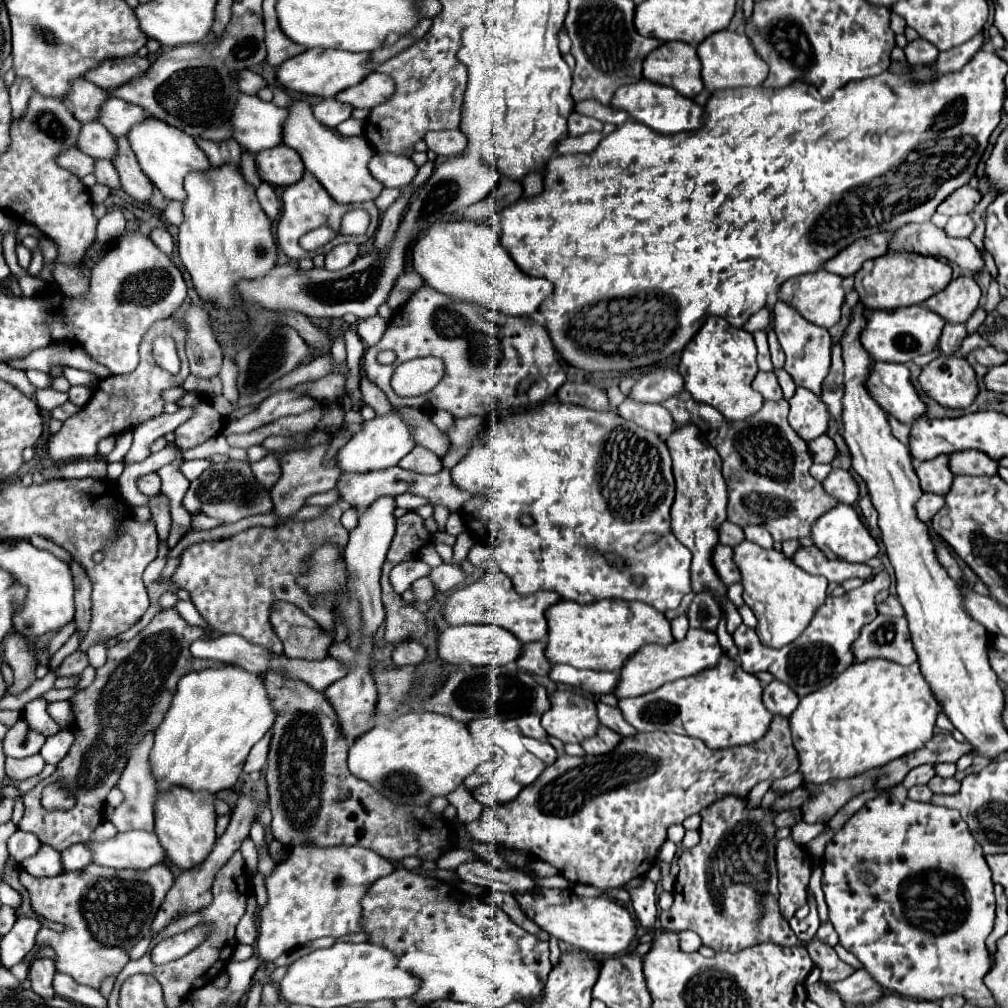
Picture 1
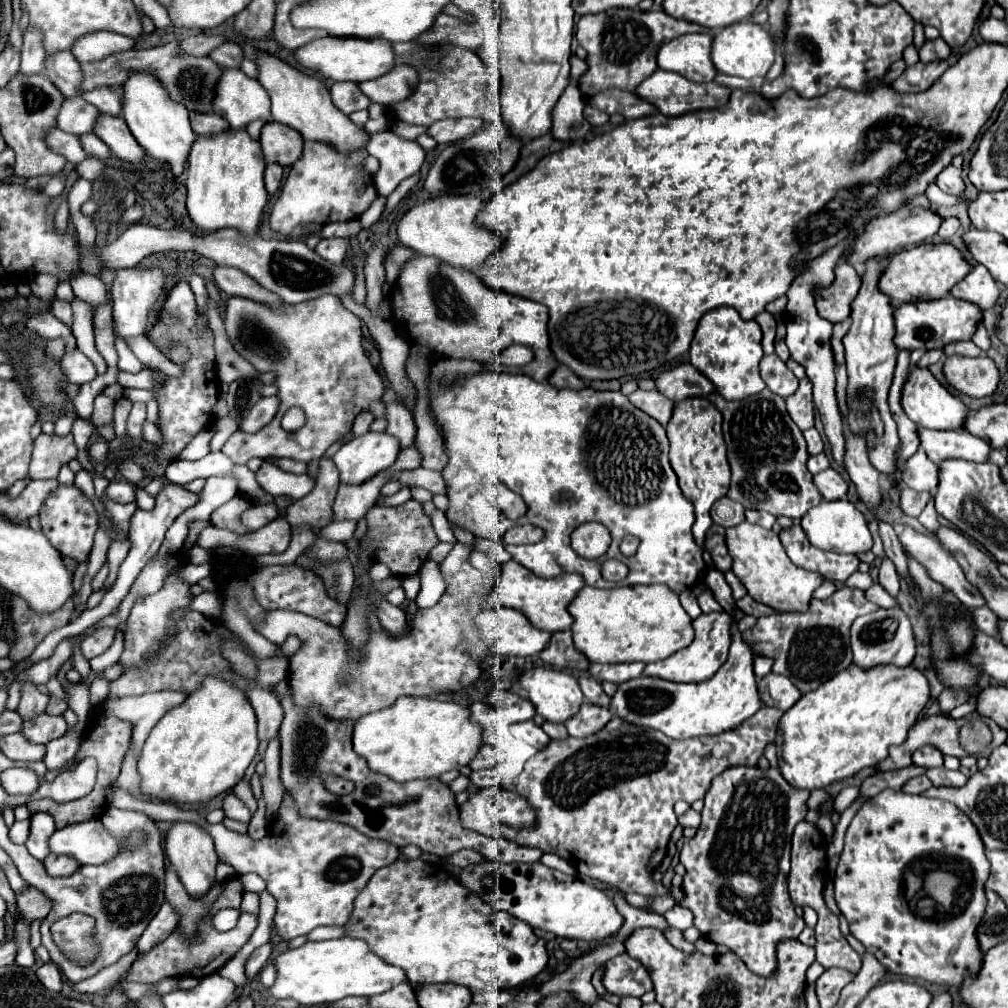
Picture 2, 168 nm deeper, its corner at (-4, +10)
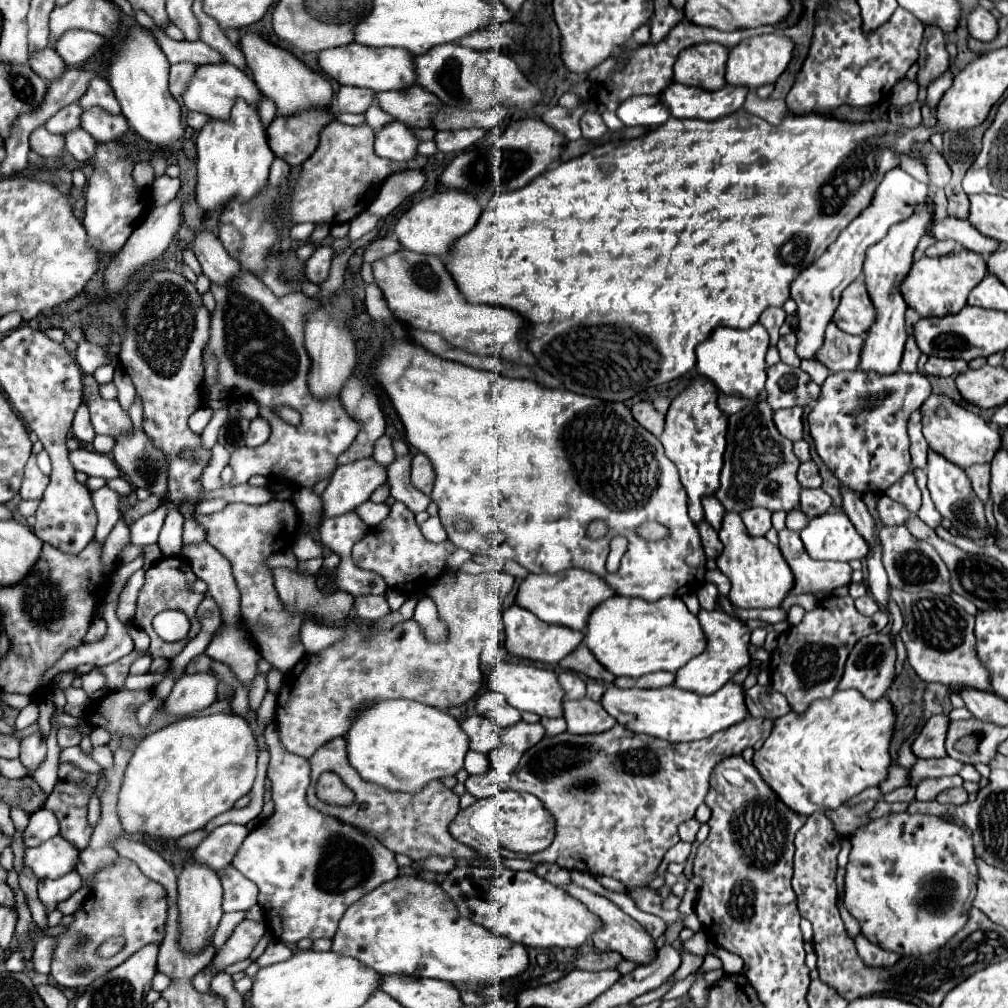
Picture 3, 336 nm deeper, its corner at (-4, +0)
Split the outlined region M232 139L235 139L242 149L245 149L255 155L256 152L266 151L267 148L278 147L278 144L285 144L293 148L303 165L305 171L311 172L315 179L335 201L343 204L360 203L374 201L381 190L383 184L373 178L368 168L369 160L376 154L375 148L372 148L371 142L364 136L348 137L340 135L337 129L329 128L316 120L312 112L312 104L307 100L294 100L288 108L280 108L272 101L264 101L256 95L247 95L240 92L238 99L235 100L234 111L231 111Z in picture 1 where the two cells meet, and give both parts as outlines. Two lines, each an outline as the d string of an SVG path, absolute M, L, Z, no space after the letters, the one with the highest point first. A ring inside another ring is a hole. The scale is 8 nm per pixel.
M240 92L231 111L232 139L254 155L278 147L283 142L283 123L288 115L286 108L277 107L272 101Z
M294 100L286 109L289 115L286 123L283 123L282 143L299 154L305 171L311 172L335 201L343 204L368 202L380 195L384 186L373 178L368 168L376 150L365 135L348 137L340 135L337 129L321 124L313 115L312 104L307 100Z

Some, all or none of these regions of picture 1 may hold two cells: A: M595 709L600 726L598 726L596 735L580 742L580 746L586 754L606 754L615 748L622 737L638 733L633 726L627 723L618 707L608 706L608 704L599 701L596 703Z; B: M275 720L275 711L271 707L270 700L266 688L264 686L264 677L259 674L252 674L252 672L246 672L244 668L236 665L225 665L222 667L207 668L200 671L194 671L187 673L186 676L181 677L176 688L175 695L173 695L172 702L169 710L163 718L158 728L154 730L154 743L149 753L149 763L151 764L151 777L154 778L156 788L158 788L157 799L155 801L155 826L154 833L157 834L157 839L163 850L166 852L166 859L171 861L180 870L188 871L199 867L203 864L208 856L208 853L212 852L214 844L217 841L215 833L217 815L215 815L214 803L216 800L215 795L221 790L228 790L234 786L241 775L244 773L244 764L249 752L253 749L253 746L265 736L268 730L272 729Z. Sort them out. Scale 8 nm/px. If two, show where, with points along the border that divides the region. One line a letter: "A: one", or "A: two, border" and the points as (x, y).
A: two, border (600, 725), (606, 725), (621, 737)
B: two, border (158, 792), (166, 791), (170, 787), (180, 786), (193, 791), (208, 791), (214, 795)

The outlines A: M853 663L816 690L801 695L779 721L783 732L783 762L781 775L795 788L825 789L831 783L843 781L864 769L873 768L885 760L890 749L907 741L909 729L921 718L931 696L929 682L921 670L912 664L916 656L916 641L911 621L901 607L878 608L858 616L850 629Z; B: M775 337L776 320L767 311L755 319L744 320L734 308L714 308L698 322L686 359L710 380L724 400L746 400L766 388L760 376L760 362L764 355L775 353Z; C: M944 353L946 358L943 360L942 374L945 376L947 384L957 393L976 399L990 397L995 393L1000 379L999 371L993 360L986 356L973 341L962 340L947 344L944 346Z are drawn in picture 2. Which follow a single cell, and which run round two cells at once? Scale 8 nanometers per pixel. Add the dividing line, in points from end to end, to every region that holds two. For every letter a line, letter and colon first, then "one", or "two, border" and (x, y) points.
A: two, border (853, 663), (857, 663), (862, 667), (871, 667), (878, 663), (911, 664)
B: two, border (755, 319), (754, 321), (761, 331), (761, 349), (764, 354)
C: two, border (984, 354), (969, 356), (952, 353), (946, 357)

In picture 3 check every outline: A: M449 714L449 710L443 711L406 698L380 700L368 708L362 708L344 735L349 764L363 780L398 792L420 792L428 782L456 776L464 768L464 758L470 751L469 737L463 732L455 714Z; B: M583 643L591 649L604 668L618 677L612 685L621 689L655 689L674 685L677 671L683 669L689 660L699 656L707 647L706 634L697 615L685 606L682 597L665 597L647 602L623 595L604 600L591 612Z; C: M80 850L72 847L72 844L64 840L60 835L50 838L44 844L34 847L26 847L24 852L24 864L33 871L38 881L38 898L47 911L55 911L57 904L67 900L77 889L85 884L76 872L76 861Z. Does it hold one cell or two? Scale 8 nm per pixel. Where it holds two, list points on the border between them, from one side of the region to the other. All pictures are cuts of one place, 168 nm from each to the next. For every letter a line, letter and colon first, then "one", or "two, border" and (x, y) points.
A: one
B: two, border (675, 673), (668, 670), (657, 670), (637, 677), (625, 675), (618, 677)
C: two, border (75, 871), (69, 871), (54, 879), (39, 879)

